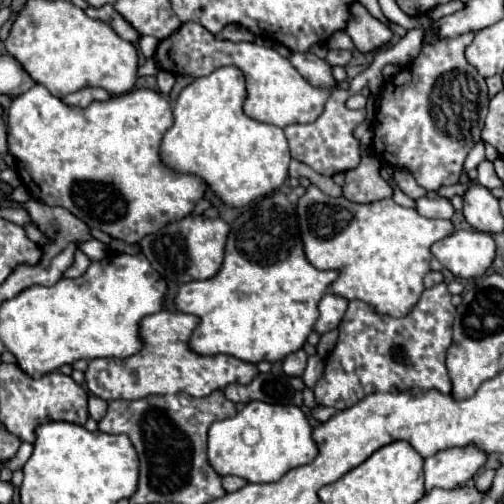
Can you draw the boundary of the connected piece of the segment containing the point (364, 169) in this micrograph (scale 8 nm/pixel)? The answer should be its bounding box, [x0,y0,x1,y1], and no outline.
[343,157,391,203]

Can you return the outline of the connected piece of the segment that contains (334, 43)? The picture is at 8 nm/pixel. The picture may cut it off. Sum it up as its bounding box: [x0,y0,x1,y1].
[327,31,351,49]

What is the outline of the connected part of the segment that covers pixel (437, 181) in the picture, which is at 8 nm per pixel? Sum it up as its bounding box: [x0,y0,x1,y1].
[373,31,487,191]

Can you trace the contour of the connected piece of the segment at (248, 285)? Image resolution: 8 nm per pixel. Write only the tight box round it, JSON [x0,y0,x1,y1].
[175,191,337,363]

